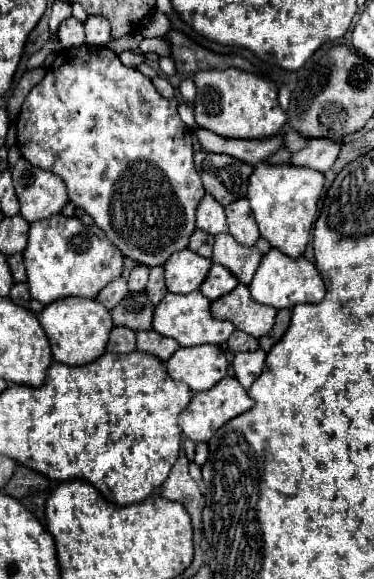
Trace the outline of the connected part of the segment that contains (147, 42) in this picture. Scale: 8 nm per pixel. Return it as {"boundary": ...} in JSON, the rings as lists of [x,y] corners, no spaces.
{"boundary":[[[155,37],[155,39],[143,39],[141,45],[139,45],[139,51],[141,53],[157,53],[157,55],[169,55],[169,43],[163,41],[161,37]]]}

